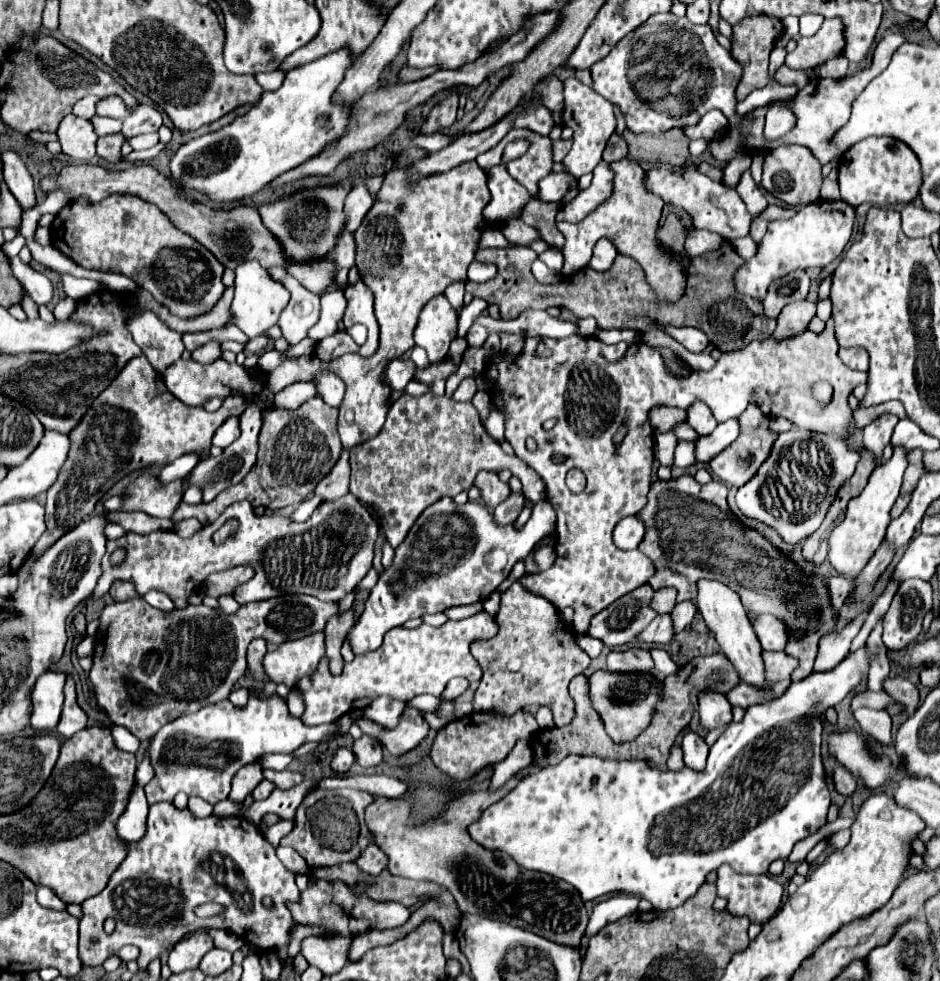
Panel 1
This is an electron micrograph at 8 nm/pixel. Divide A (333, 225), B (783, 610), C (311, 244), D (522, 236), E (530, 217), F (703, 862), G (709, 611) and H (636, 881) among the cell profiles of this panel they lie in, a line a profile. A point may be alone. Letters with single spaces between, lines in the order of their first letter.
A C
B
D
E
F H
G

